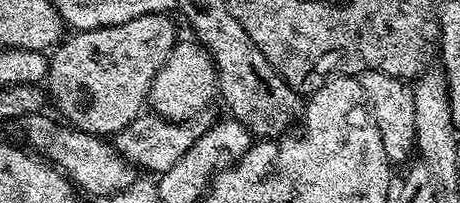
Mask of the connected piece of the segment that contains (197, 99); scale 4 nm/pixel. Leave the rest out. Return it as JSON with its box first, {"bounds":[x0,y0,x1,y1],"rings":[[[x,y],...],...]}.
{"bounds":[147,41,219,123],"rings":[[[178,41],[169,52],[167,61],[159,69],[159,73],[155,77],[155,81],[149,90],[149,97],[147,100],[147,107],[152,114],[157,115],[161,119],[169,120],[172,123],[188,123],[196,120],[199,115],[203,114],[209,107],[209,102],[212,99],[218,98],[219,92],[217,90],[217,66],[213,63],[213,57],[209,50],[202,47],[196,41]]]}

